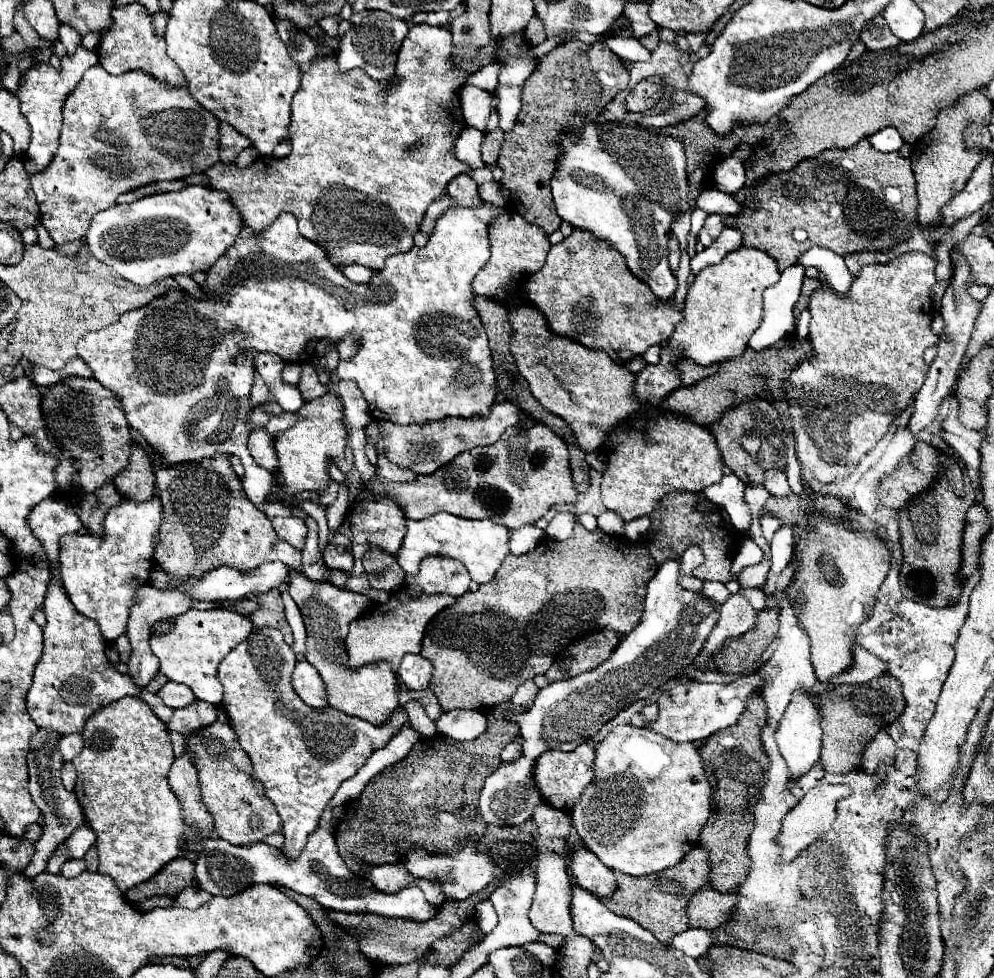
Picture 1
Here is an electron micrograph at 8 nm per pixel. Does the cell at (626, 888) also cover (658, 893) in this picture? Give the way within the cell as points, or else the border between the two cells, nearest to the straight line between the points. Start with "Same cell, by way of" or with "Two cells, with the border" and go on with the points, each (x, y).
Same cell, by way of (642, 894)

